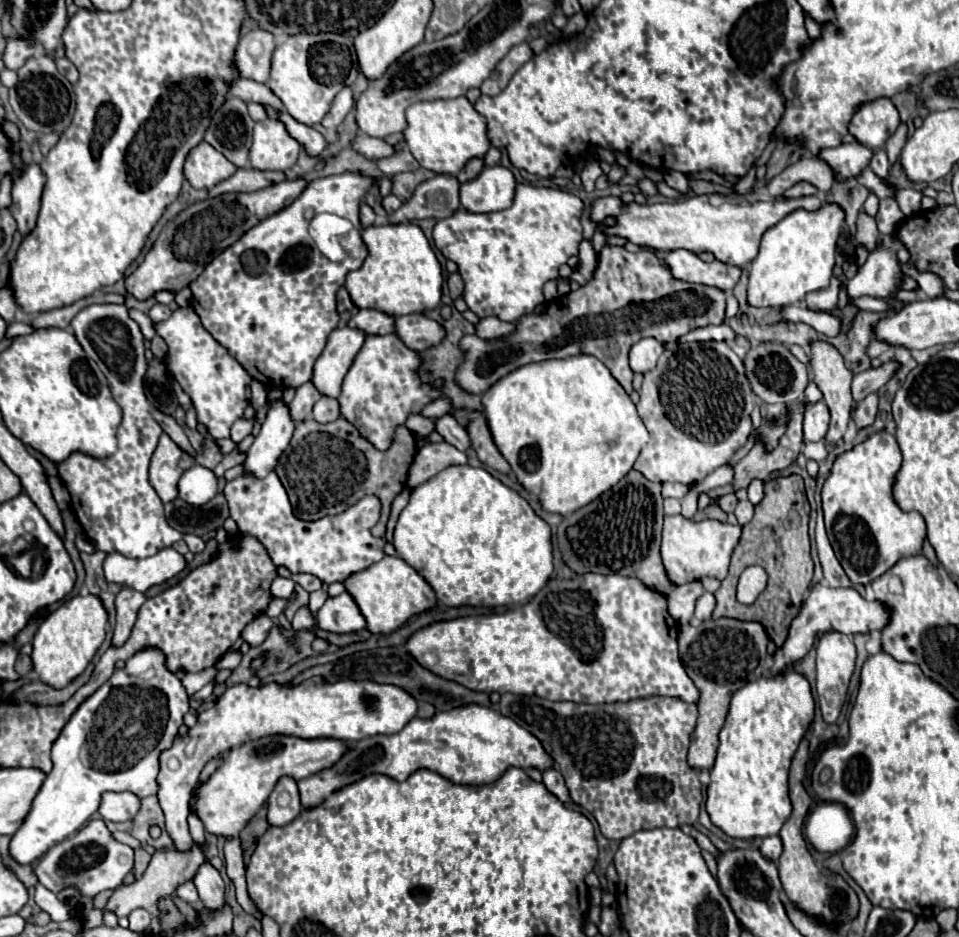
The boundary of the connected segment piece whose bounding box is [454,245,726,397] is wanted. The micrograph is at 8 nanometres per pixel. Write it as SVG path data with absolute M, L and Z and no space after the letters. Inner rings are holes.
M604 247L598 255L598 267L592 275L592 279L582 285L578 291L570 291L564 297L558 297L546 305L542 313L528 313L516 321L516 329L500 339L480 339L476 335L464 335L458 343L458 347L464 353L464 361L456 369L456 385L472 395L482 395L486 393L498 379L506 377L514 369L528 365L528 363L538 363L546 359L564 359L572 357L578 353L592 355L600 359L610 373L616 377L616 381L624 387L628 395L634 397L632 389L632 369L628 365L628 349L638 343L644 337L654 337L660 343L668 341L678 341L682 335L686 335L692 329L706 327L706 325L722 325L724 323L724 311L726 311L726 295L708 285L696 285L696 283L686 283L686 281L676 281L670 273L668 267L656 259L654 253L650 251L638 251L630 253L624 247Z

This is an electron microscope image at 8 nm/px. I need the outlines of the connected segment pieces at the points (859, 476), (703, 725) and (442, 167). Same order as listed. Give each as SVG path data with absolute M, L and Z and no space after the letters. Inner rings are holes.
M886 431L840 453L822 485L822 511L830 545L852 583L870 585L900 557L922 551L926 523L920 513L902 511L892 497L892 477L900 469L900 447Z
M728 617L704 621L700 625L680 627L678 649L680 663L688 677L700 691L698 699L698 723L694 729L688 749L688 765L692 769L712 769L718 749L718 733L726 721L730 697L736 689L764 675L768 635L760 623L746 623Z
M464 95L456 99L412 103L406 109L406 119L408 127L404 131L404 137L410 153L420 163L420 167L434 173L456 175L470 159L482 159L490 149L486 119L472 107L472 103Z

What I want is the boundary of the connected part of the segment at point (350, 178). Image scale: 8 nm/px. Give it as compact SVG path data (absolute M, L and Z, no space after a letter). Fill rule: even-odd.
M352 171L310 181L304 193L292 205L274 213L272 217L266 217L244 233L244 237L224 249L224 253L216 255L200 277L190 283L190 307L200 317L204 329L228 349L228 353L248 371L252 379L260 381L264 387L284 389L290 385L296 389L312 377L314 361L322 353L328 333L332 333L338 325L336 291L344 285L350 269L346 263L332 263L322 257L308 235L308 225L320 213L336 213L350 219L350 223L358 223L360 201L370 191L374 181L374 177Z

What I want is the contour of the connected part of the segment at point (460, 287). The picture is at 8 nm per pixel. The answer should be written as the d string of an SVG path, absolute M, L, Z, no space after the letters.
M450 273L446 283L448 283L448 289L450 289L450 297L452 297L452 299L458 299L458 297L462 295L462 291L464 291L464 283L462 283L462 277L460 277L458 273Z

